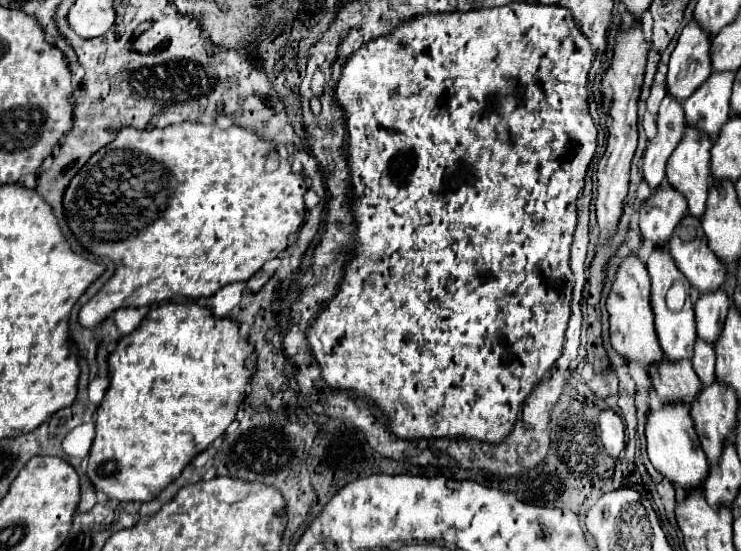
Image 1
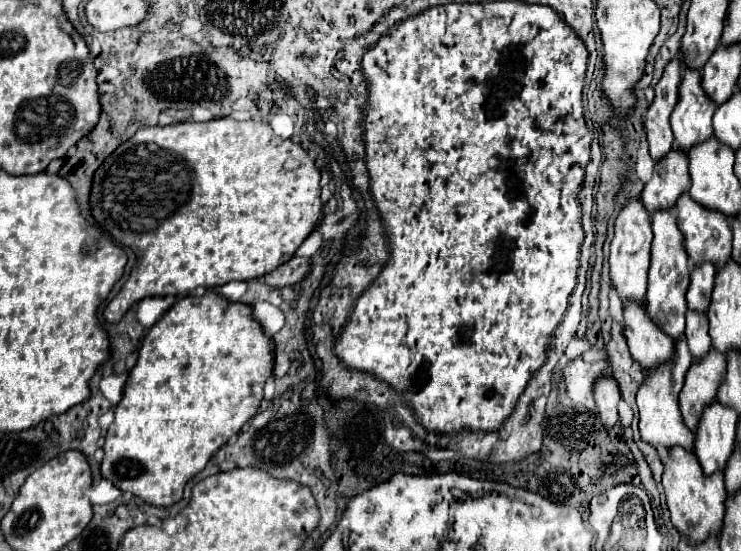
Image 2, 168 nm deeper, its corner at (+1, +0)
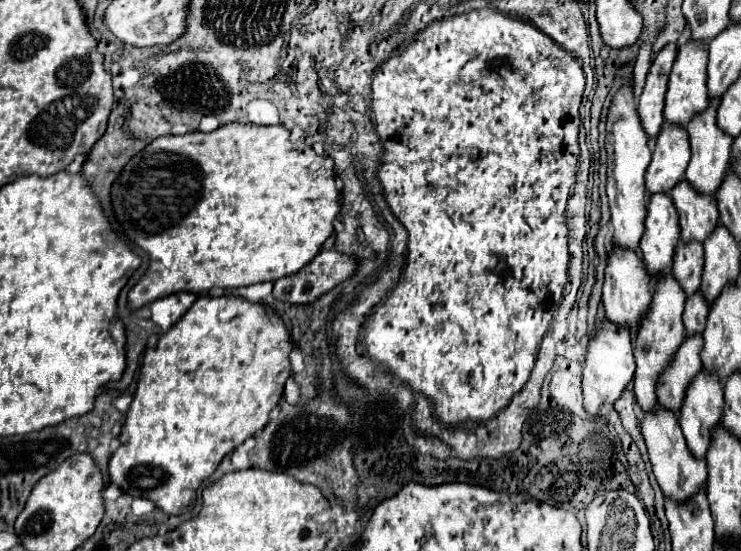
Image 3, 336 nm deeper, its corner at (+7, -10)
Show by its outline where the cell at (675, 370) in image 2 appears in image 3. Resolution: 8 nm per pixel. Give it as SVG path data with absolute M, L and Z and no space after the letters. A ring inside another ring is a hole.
M663 275L655 285L653 303L641 321L637 343L633 349L633 355L637 361L637 371L633 377L633 383L635 383L633 391L635 391L637 405L641 407L643 413L653 413L657 409L657 405L659 405L657 379L661 379L661 371L665 371L665 367L669 367L669 363L673 361L673 355L677 353L677 347L681 347L681 343L685 341L685 327L681 321L685 299L687 297L681 291L679 283L671 275Z

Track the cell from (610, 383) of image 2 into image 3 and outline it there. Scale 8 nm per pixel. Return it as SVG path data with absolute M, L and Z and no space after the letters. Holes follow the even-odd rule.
M605 319L603 329L593 335L587 347L587 359L583 367L583 407L591 417L599 417L599 411L603 405L613 405L625 385L633 379L635 371L635 359L631 349L631 337L625 327L615 327Z

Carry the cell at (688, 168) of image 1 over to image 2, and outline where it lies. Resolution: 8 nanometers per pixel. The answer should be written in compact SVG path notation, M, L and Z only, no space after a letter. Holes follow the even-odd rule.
M687 69L679 83L679 101L671 113L675 147L689 151L713 135L713 113L717 105L701 87L701 71Z

